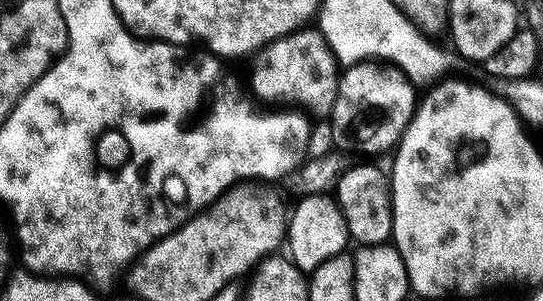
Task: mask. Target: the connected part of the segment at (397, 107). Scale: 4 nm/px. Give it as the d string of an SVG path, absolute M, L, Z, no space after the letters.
M366 61L348 64L340 72L335 93L333 139L345 153L358 151L361 157L377 157L380 151L392 152L419 102L418 88L391 63Z

